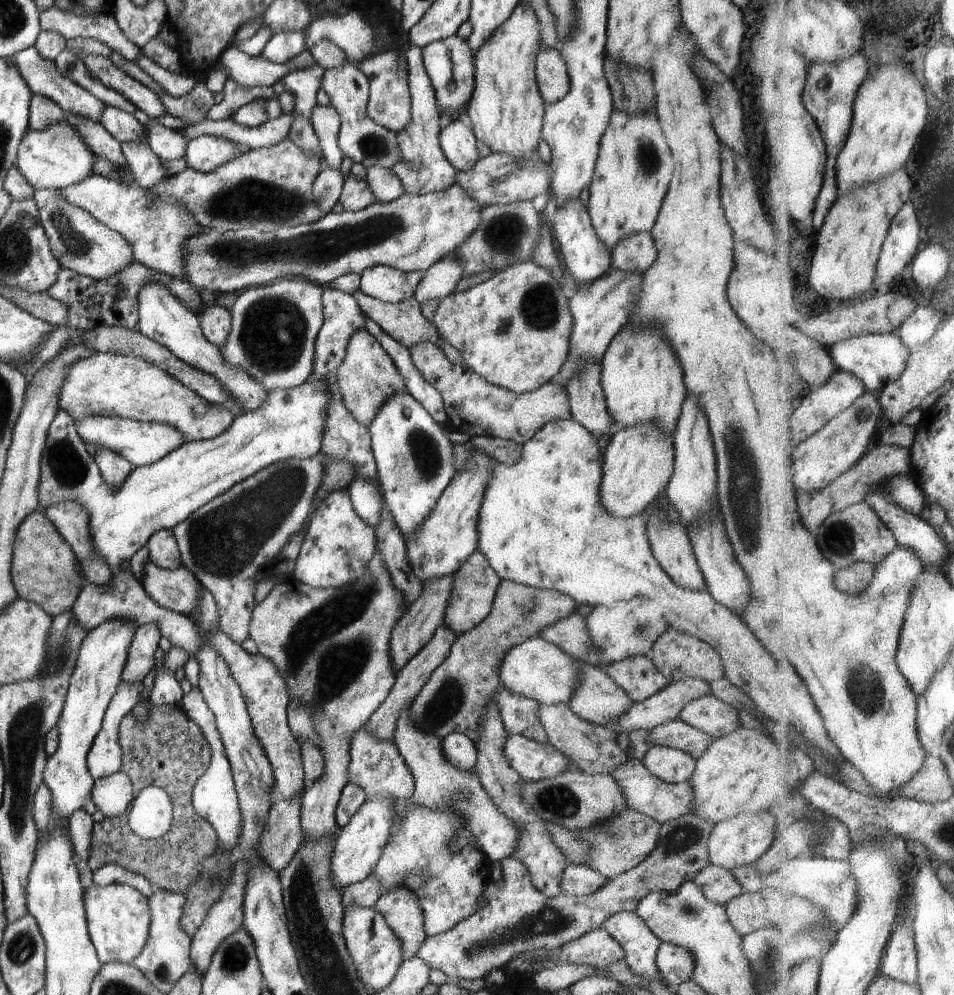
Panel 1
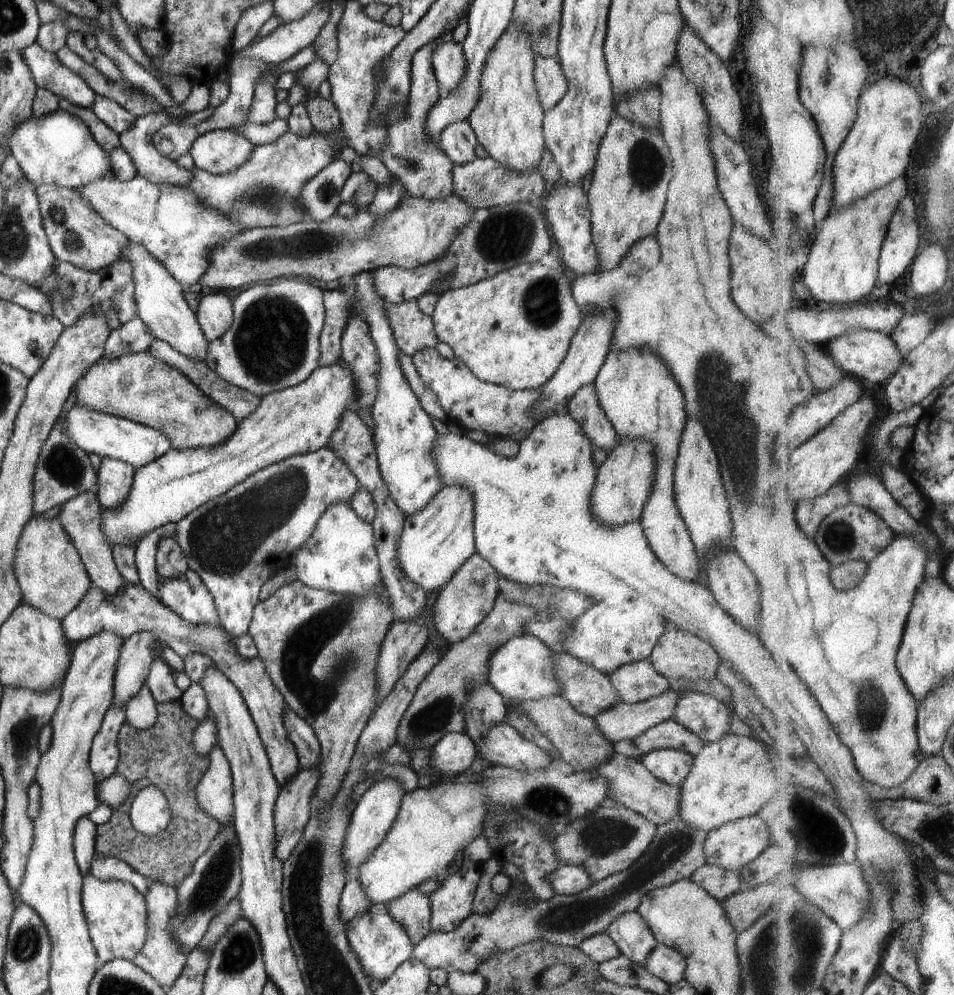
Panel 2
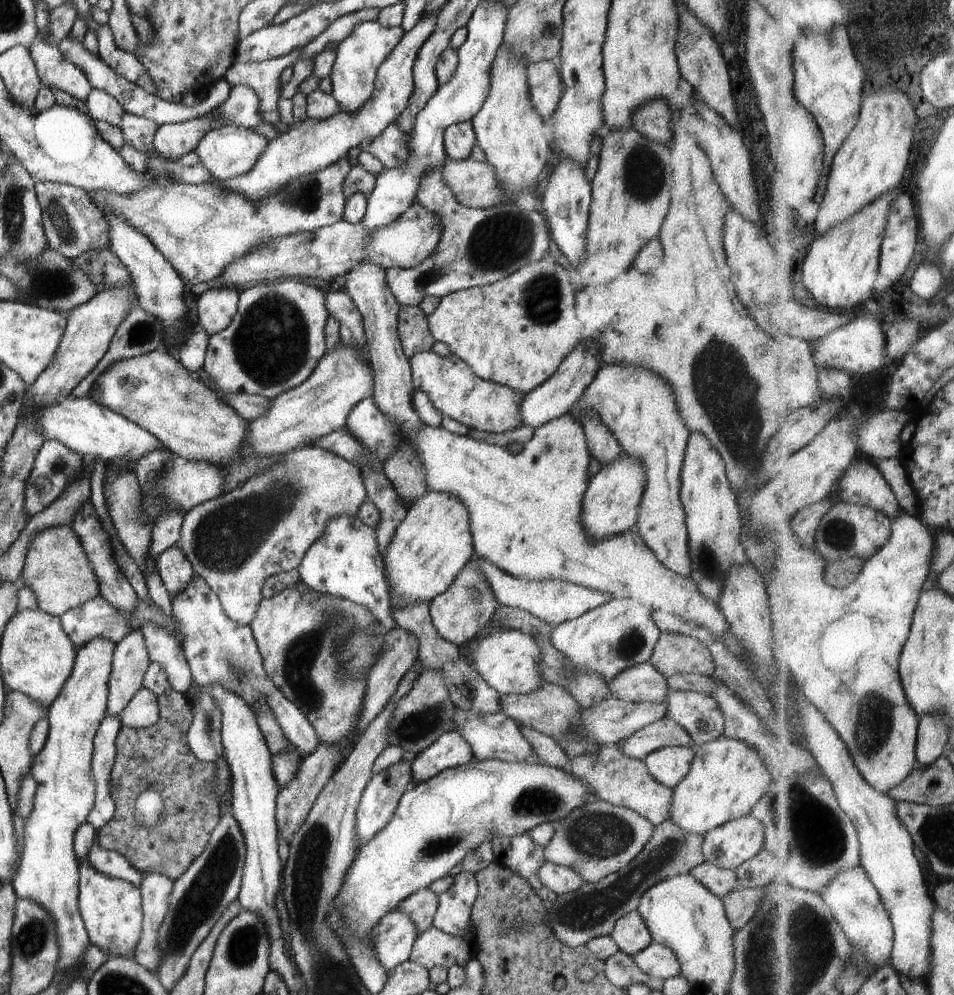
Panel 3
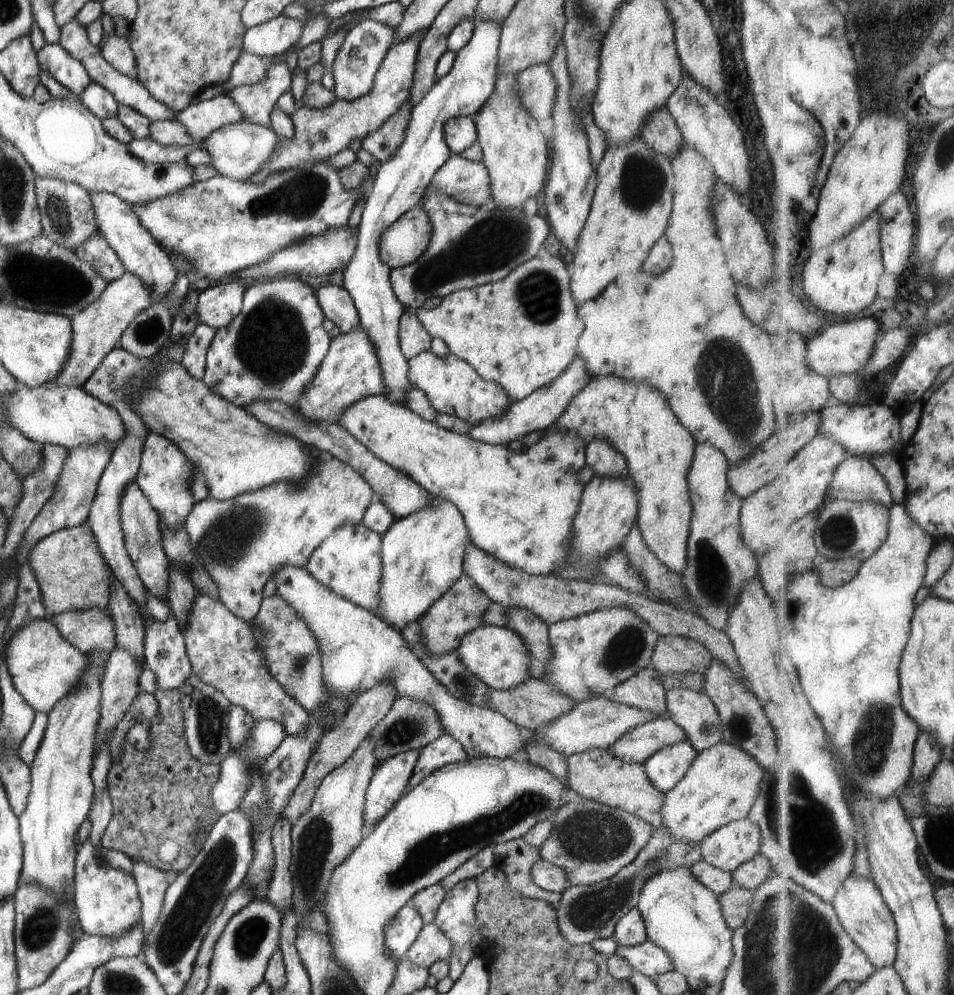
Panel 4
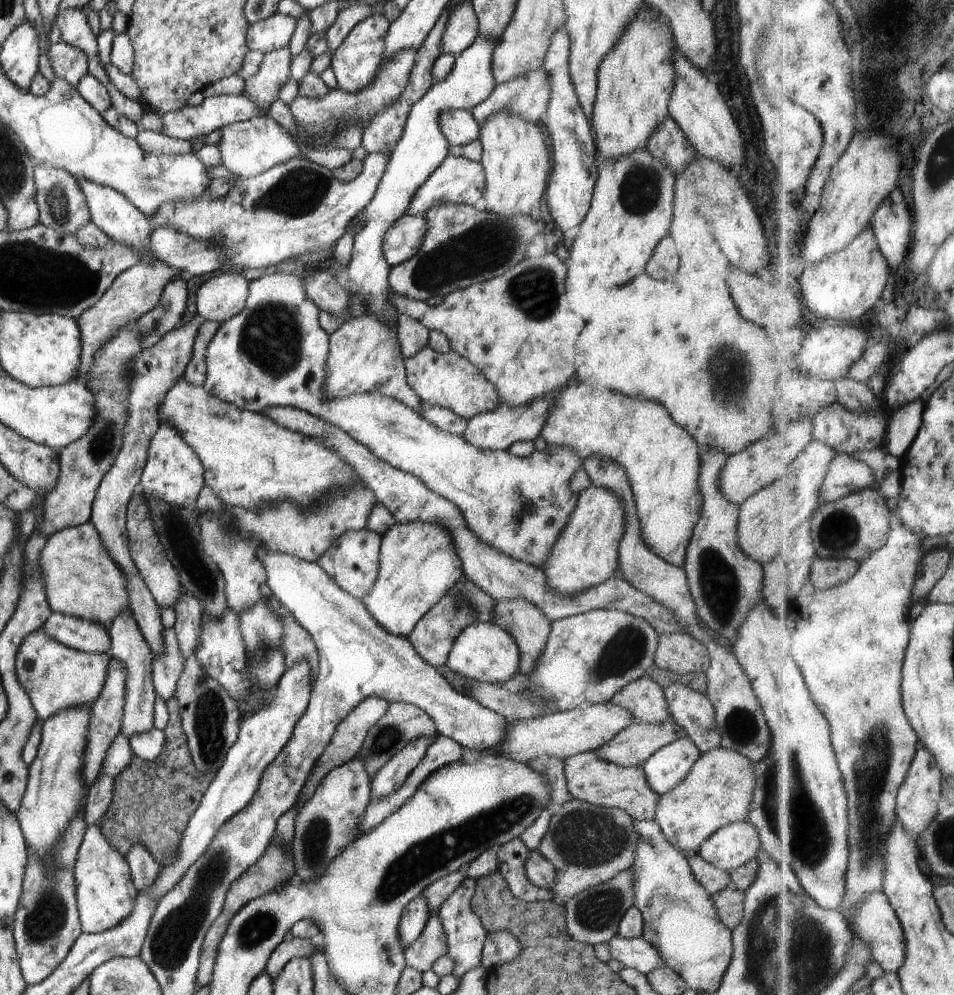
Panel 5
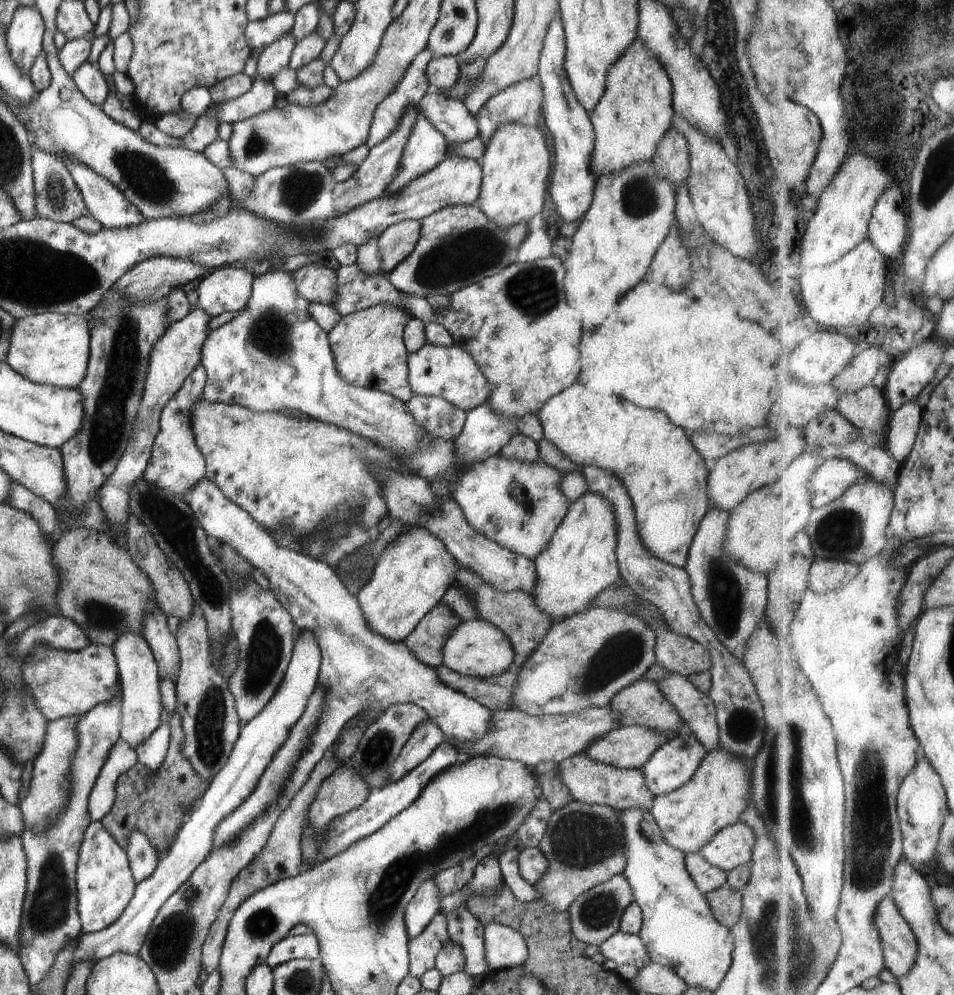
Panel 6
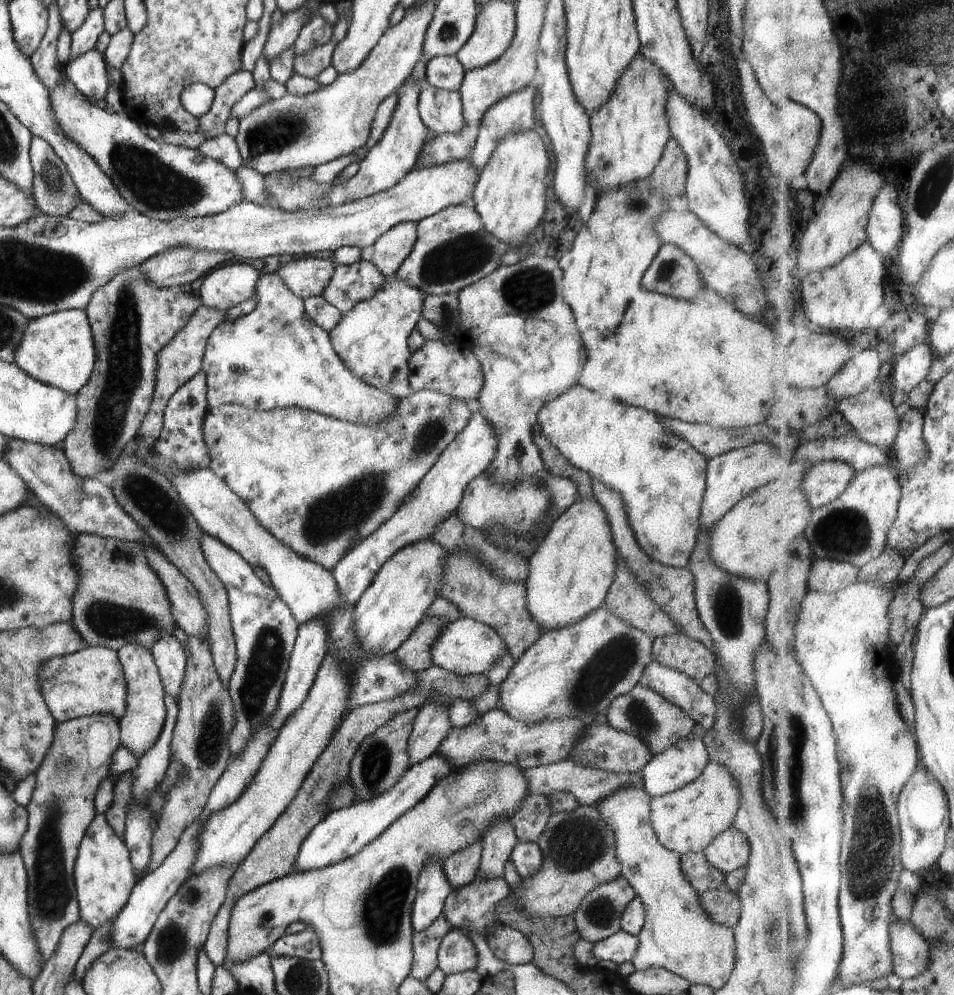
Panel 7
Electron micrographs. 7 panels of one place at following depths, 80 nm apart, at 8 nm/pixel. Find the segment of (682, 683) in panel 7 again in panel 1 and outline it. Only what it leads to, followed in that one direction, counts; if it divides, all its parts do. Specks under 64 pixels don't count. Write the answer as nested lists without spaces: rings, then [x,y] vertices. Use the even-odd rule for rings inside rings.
[[[712,695],[700,696],[686,704],[678,719],[708,734],[712,740],[728,736],[742,727],[737,711]]]

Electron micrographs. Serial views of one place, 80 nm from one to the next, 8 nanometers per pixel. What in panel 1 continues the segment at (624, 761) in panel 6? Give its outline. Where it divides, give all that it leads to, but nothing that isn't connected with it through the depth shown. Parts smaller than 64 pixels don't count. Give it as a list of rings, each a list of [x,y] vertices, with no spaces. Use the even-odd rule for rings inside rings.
[[[679,719],[652,728],[648,736],[650,746],[671,747],[686,752],[694,761],[708,750],[711,742],[708,734],[692,728]]]

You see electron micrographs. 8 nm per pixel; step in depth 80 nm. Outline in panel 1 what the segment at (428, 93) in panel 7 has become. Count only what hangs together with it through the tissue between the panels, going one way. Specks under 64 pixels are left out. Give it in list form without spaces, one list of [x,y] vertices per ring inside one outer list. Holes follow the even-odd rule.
[[[466,119],[452,120],[439,132],[440,148],[456,172],[472,170],[480,157],[477,141]]]

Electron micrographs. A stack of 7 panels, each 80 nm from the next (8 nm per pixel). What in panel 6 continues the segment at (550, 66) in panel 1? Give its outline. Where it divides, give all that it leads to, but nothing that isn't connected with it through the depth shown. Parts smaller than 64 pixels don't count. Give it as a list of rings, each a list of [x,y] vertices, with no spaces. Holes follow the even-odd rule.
[[[538,76],[505,88],[491,96],[475,118],[480,138],[486,146],[492,133],[504,123],[538,127],[542,105],[543,88]]]

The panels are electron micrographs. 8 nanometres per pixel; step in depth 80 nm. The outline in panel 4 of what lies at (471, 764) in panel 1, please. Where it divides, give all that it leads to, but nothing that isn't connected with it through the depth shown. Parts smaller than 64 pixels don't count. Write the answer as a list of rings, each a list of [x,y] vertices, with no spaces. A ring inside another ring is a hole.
[[[443,733],[442,736],[427,744],[418,752],[419,758],[408,781],[406,793],[440,767],[450,763],[462,762],[470,758],[462,744],[448,733]]]

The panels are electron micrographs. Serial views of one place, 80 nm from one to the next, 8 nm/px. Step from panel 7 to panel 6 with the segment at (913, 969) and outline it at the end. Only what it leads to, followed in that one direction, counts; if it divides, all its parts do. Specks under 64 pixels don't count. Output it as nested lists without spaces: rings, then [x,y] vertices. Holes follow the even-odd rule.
[[[890,895],[879,904],[875,925],[883,937],[887,967],[897,979],[911,974],[919,956],[919,937]]]

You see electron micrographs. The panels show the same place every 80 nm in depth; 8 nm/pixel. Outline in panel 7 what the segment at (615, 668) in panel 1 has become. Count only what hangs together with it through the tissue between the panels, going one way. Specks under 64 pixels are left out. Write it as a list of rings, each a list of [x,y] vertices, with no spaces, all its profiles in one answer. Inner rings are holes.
[[[635,684],[630,692],[617,696],[607,708],[603,720],[616,730],[639,736],[651,748],[652,756],[661,753],[677,740],[696,732],[695,722],[681,708],[668,702],[646,684]]]

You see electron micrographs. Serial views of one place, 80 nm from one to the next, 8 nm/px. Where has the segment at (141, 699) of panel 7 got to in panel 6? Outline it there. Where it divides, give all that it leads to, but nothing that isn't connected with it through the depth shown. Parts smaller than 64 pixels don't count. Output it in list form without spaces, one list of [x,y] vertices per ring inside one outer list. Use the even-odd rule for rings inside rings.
[[[125,632],[110,646],[118,667],[121,699],[120,736],[131,747],[143,743],[160,726],[163,704],[159,691],[160,675],[148,643],[142,635]]]

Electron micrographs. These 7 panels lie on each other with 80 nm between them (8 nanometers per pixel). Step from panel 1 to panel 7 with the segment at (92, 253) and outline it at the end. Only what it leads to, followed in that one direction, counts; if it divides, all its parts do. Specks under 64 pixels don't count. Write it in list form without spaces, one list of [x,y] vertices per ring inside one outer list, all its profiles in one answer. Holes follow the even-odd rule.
[[[40,137],[31,138],[29,150],[31,165],[33,168],[33,199],[39,214],[51,217],[68,217],[81,201],[80,193],[66,168],[62,159],[54,152],[54,149]]]

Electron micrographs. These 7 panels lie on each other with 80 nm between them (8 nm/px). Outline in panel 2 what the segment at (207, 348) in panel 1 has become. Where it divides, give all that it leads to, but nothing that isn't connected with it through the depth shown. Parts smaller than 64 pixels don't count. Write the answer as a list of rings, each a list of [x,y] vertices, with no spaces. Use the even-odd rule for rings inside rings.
[[[128,240],[120,254],[122,254],[122,260],[132,266],[135,286],[134,301],[137,305],[137,314],[142,318],[146,330],[154,338],[168,342],[174,350],[186,358],[203,362],[206,358],[208,342],[194,312],[190,310],[190,306],[184,299],[184,286],[180,285],[176,278],[172,278],[170,272],[166,272],[166,266],[158,258],[150,256],[148,248],[142,242],[130,242]]]

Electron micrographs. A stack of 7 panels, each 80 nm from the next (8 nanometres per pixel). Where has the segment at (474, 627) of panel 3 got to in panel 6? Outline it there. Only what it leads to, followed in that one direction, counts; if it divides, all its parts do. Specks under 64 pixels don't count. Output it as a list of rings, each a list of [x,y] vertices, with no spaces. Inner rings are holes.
[[[438,603],[405,638],[405,647],[427,667],[443,665],[443,648],[454,629],[462,623],[444,603]]]

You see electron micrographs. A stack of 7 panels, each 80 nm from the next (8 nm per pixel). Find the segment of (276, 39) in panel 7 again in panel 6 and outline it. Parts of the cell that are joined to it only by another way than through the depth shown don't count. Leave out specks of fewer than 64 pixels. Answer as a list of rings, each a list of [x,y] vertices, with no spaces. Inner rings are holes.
[[[289,33],[262,50],[257,60],[257,77],[273,84],[273,78],[289,66],[294,47],[295,41]]]

